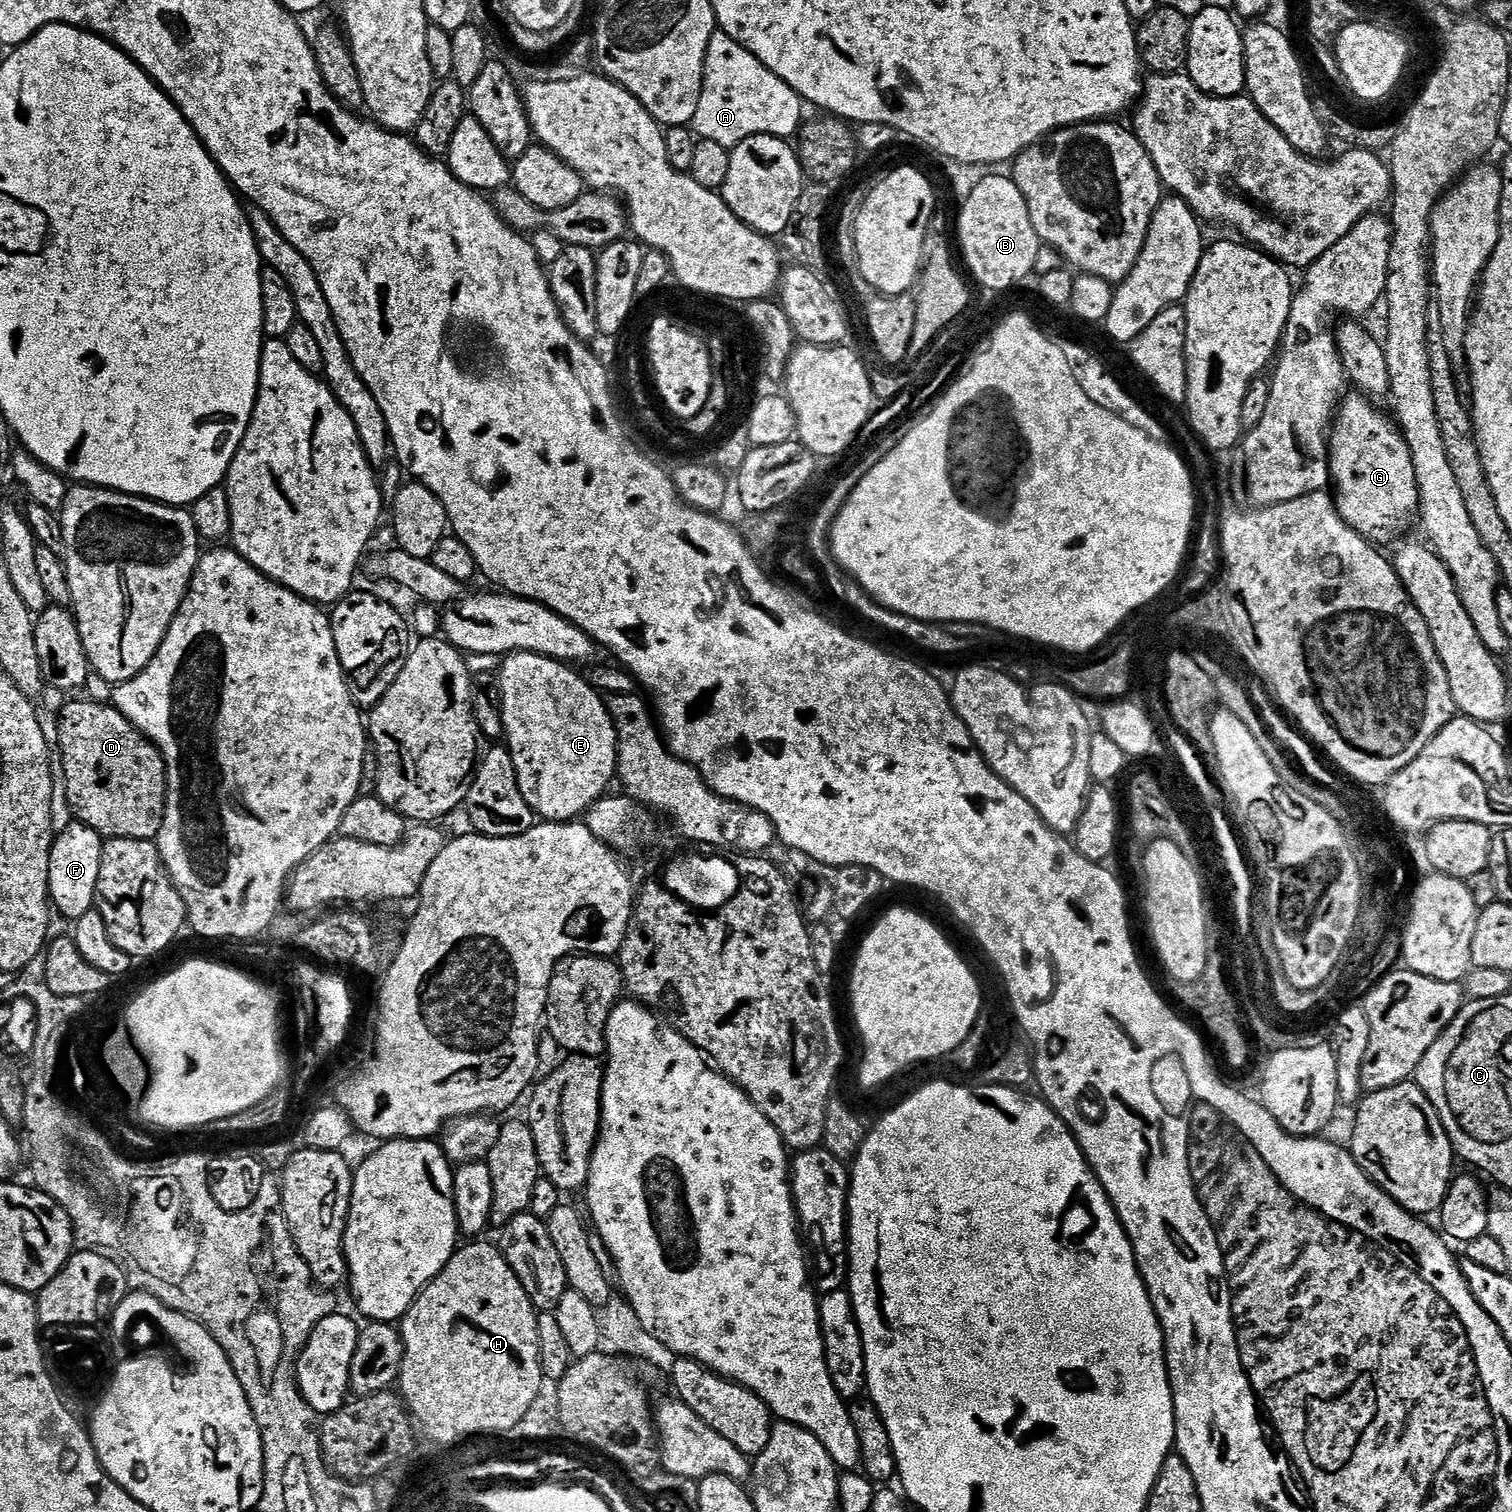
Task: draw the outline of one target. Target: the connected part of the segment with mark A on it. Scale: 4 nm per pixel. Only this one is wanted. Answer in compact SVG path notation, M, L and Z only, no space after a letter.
M718 30L712 35L706 50L702 98L698 98L698 110L694 110L690 125L699 139L719 142L731 150L738 142L758 134L792 138L802 127L804 108L805 101L799 94L782 82L778 74L762 66L750 50L734 42L725 32Z

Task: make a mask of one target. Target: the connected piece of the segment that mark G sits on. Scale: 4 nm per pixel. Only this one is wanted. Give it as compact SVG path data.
M1363 394L1345 395L1334 417L1330 433L1330 480L1336 484L1334 503L1336 513L1358 535L1372 542L1388 540L1396 536L1417 515L1420 507L1420 495L1414 474L1414 462L1404 437L1400 435L1397 425L1388 420L1375 408L1373 401Z

